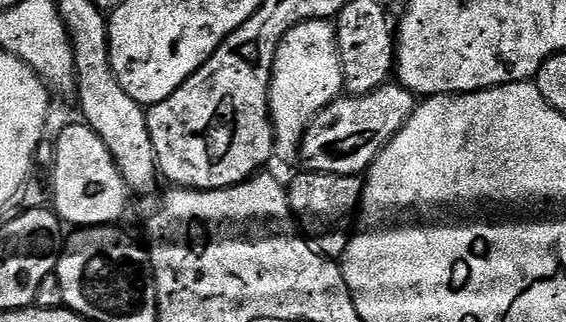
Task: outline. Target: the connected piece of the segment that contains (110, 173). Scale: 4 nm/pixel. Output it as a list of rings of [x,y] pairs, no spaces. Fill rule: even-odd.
[[[84,122],[70,124],[54,144],[54,192],[52,188],[52,208],[57,212],[58,219],[67,225],[78,224],[82,228],[97,228],[99,226],[114,226],[119,223],[118,219],[126,212],[126,203],[132,200],[124,178],[104,142],[100,142],[98,135]]]

